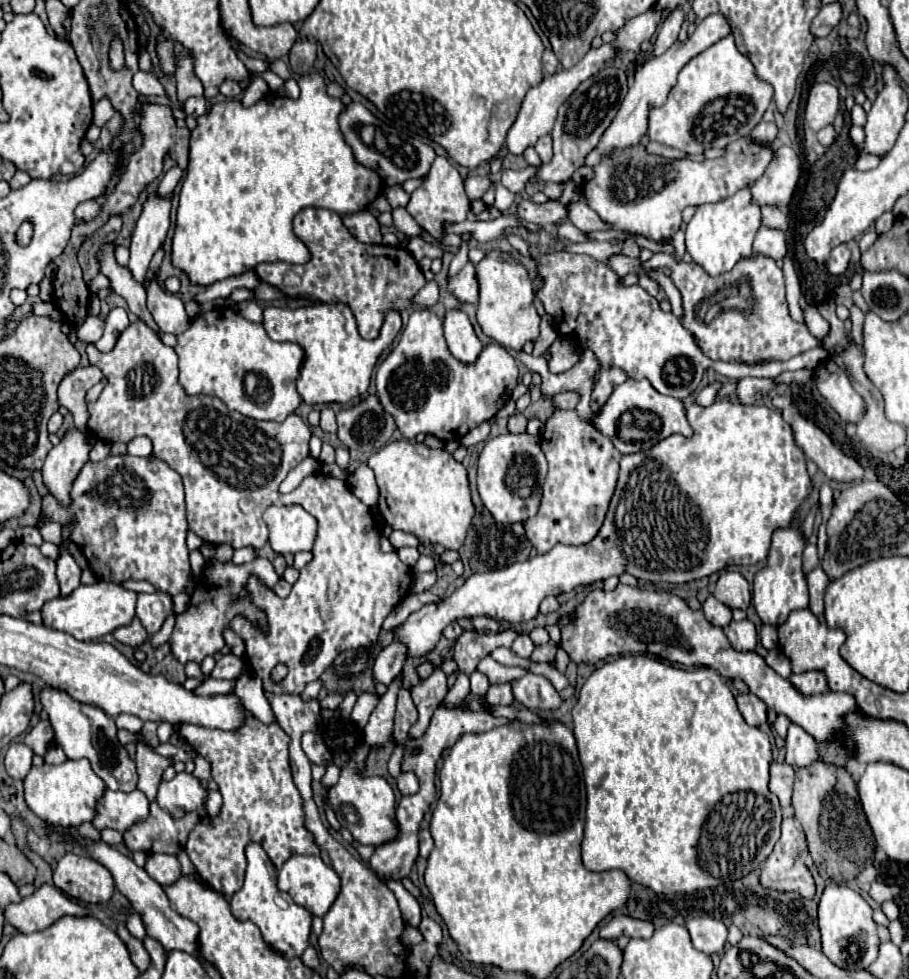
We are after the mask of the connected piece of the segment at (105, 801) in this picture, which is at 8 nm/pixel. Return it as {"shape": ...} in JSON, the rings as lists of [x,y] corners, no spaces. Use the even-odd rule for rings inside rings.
{"shape":[[[107,790],[101,798],[101,806],[93,820],[93,826],[97,830],[113,828],[123,834],[135,822],[141,822],[147,816],[149,816],[149,802],[143,792],[135,790],[125,794],[125,792]]]}

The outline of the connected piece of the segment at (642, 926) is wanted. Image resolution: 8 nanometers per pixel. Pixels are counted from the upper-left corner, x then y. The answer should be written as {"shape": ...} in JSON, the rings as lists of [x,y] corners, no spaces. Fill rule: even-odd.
{"shape":[[[615,916],[611,918],[599,932],[599,938],[603,940],[617,940],[619,936],[629,936],[629,938],[651,938],[655,932],[655,926],[651,922],[635,920],[629,916]]]}

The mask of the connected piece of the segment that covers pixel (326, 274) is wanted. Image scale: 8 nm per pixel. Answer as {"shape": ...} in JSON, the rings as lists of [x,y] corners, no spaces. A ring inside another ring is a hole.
{"shape":[[[305,208],[301,210],[295,220],[295,234],[301,238],[301,242],[307,246],[311,252],[311,260],[303,266],[295,264],[283,264],[283,262],[273,262],[273,264],[259,264],[255,268],[257,276],[263,282],[269,282],[283,290],[287,296],[307,296],[313,298],[315,302],[345,302],[353,310],[353,316],[357,320],[359,334],[367,340],[377,338],[381,324],[383,324],[383,314],[391,308],[395,310],[405,310],[413,302],[411,298],[425,286],[425,276],[419,270],[419,264],[413,260],[413,256],[407,250],[401,248],[391,248],[391,246],[367,246],[361,242],[355,242],[351,238],[349,230],[343,226],[341,218],[331,212],[331,210],[321,210],[321,208]],[[287,272],[295,272],[301,276],[299,286],[285,286],[283,276]]]}

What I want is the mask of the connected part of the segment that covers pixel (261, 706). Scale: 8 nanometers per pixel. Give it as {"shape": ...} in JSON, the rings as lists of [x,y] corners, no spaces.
{"shape":[[[245,672],[239,682],[237,682],[237,688],[235,688],[235,694],[239,694],[239,698],[243,700],[245,708],[255,716],[259,718],[263,724],[273,724],[277,722],[277,716],[275,712],[271,710],[265,694],[263,694],[263,686],[261,686],[261,680],[257,678],[255,672]]]}

